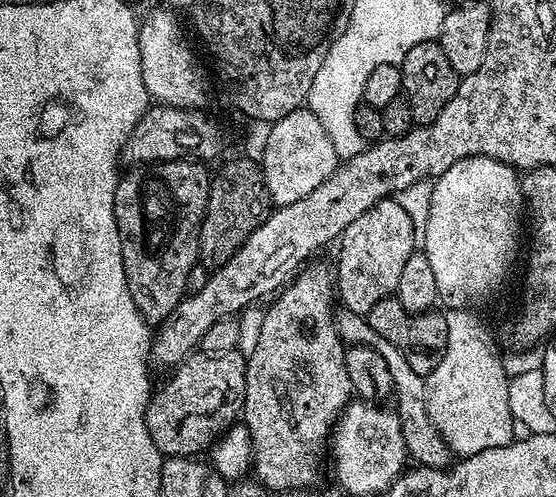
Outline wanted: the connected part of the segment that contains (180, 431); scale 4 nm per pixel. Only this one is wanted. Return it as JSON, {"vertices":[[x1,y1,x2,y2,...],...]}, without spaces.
{"vertices":[[233,349,227,353,203,353,195,351,186,360,181,361,173,370,170,382,162,390,151,396,146,408,148,435,152,435,152,443,166,457,179,455,198,455,201,449,209,450,214,442,239,420,246,386,245,352]]}

